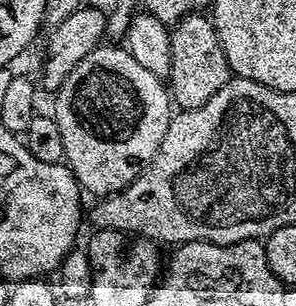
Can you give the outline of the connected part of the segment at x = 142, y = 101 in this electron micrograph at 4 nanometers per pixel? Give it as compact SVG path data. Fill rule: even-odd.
M102 44L94 48L87 56L83 56L83 60L79 60L79 64L75 64L75 68L71 72L71 76L67 76L67 80L63 80L63 84L55 92L57 103L51 109L51 116L59 124L59 132L63 136L63 152L65 153L65 162L69 171L77 177L77 185L81 187L86 195L97 194L96 196L108 196L117 194L123 188L127 188L136 178L141 175L145 169L151 164L151 160L159 152L159 144L163 144L163 136L167 136L167 128L171 117L171 95L167 89L166 83L162 79L157 78L151 72L147 72L147 68L142 68L135 60L135 56L131 56L129 51L117 44Z

